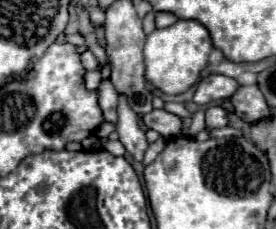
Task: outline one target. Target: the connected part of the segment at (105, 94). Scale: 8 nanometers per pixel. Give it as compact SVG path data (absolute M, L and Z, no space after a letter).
M102 79L100 81L100 87L98 87L98 105L104 113L104 119L112 125L118 123L118 93L116 89L112 87L112 83L108 79Z

